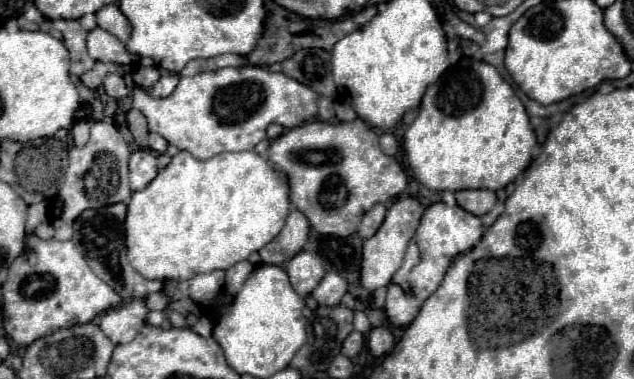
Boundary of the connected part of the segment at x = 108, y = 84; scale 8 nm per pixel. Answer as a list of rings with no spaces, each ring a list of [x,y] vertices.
[[[117,72],[105,76],[105,80],[103,80],[103,88],[105,88],[105,92],[107,92],[111,98],[115,98],[115,100],[121,100],[121,98],[127,96],[125,82],[123,82],[123,78],[121,78]]]

